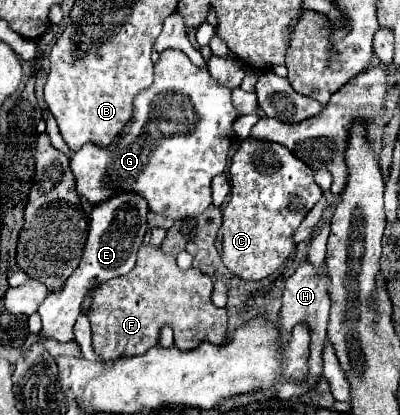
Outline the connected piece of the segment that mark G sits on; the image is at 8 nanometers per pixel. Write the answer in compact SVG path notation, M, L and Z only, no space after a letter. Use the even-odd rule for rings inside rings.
M164 50L154 64L154 84L134 98L134 114L118 140L108 148L86 144L72 154L76 192L92 204L100 204L116 192L130 190L142 194L150 210L158 214L170 218L198 216L212 204L212 178L226 168L236 118L230 90L220 88L208 70L196 68L182 52ZM166 126L174 126L174 130L166 130Z

